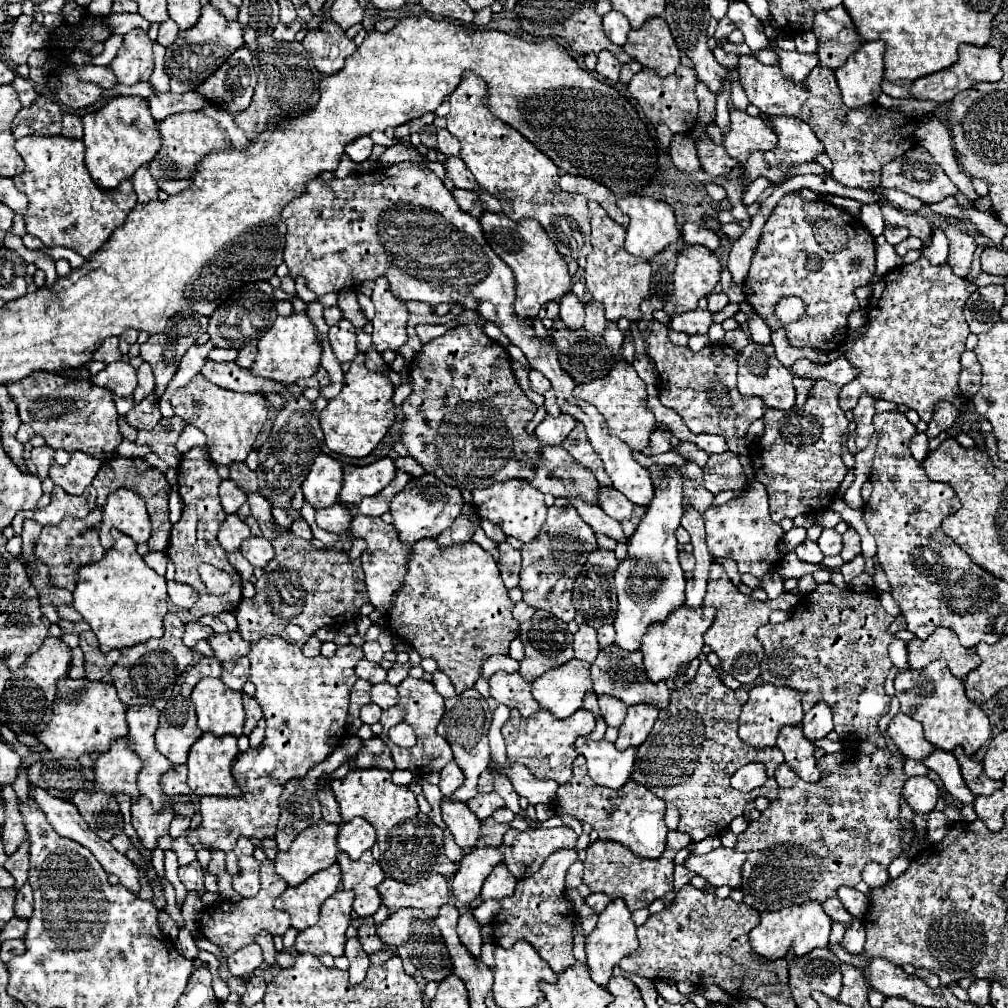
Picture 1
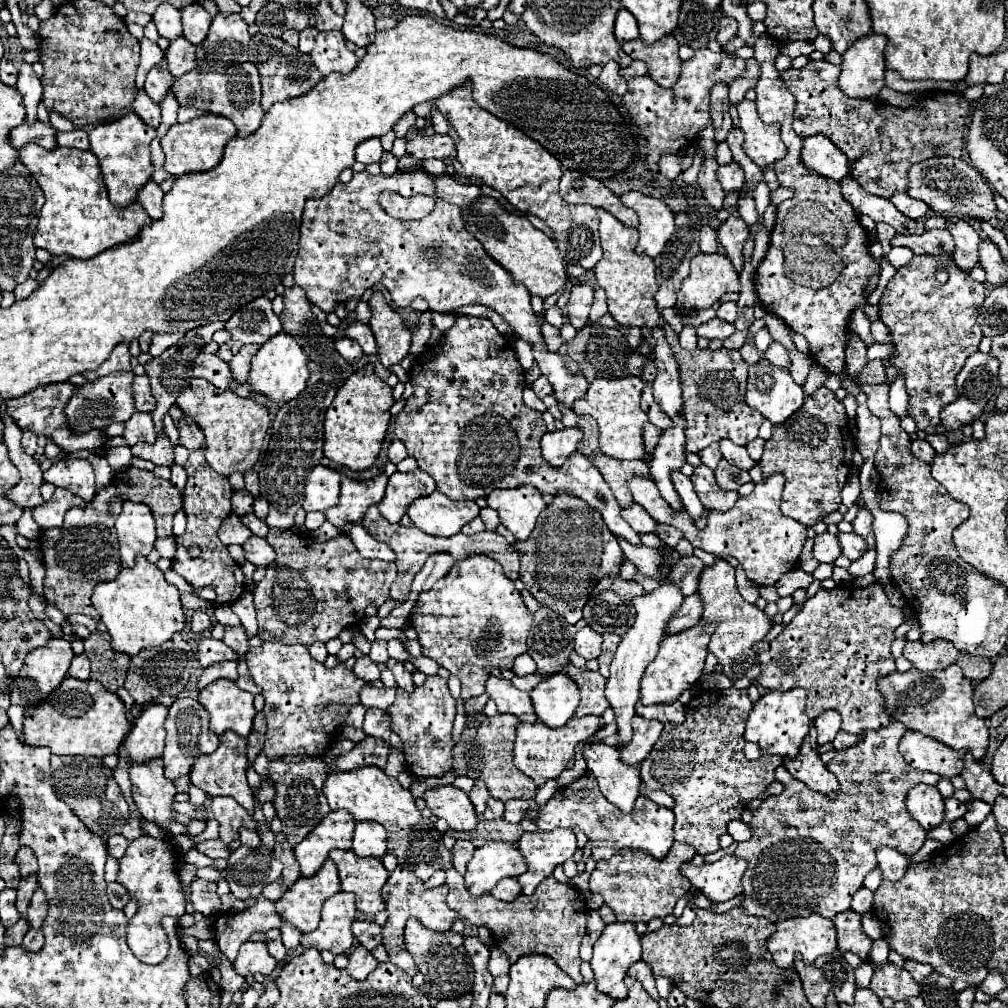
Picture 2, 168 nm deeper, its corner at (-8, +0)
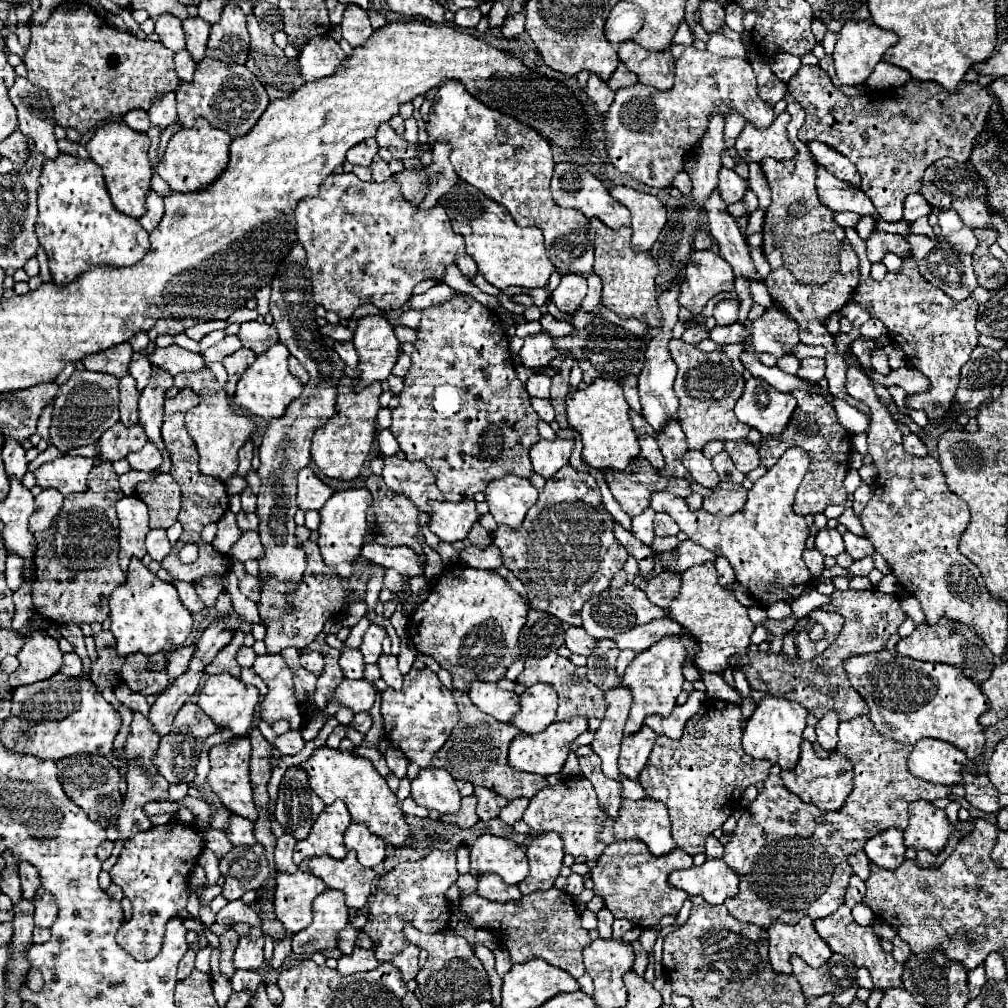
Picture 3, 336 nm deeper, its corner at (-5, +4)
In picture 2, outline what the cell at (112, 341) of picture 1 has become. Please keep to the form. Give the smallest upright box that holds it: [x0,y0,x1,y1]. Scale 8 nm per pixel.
[95,343,131,377]

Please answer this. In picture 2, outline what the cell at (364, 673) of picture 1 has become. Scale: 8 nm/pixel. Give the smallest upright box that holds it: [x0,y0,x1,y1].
[353,655,381,683]

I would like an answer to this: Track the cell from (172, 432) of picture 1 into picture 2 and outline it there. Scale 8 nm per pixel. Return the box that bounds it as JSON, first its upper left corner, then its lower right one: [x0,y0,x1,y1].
[131,433,173,467]

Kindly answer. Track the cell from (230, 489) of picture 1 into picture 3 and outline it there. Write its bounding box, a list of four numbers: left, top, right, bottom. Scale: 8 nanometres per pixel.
[240,487,256,513]

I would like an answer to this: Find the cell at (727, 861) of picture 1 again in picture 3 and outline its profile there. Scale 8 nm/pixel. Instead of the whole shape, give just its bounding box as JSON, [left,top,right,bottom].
[668,859,740,905]

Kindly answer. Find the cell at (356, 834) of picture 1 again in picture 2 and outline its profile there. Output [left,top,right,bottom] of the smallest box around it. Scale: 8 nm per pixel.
[353,821,387,857]

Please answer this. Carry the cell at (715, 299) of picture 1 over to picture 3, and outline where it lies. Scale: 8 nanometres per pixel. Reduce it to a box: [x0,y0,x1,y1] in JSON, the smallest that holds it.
[714,299,738,325]

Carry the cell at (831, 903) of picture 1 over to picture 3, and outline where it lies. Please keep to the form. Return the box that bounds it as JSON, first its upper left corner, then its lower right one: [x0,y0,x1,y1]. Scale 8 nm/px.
[814,905,904,991]

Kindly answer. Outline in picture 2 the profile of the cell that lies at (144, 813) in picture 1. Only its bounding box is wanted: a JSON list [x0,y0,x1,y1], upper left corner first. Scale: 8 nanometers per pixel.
[129,757,187,835]

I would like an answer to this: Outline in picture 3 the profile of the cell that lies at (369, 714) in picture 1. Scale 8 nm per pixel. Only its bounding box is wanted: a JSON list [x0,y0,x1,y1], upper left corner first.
[350,711,372,733]

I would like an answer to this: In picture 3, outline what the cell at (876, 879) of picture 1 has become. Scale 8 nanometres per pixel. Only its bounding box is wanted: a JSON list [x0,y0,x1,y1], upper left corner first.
[864,829,906,869]

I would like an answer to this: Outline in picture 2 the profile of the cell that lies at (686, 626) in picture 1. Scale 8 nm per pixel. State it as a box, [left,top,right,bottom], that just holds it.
[641,623,715,705]

